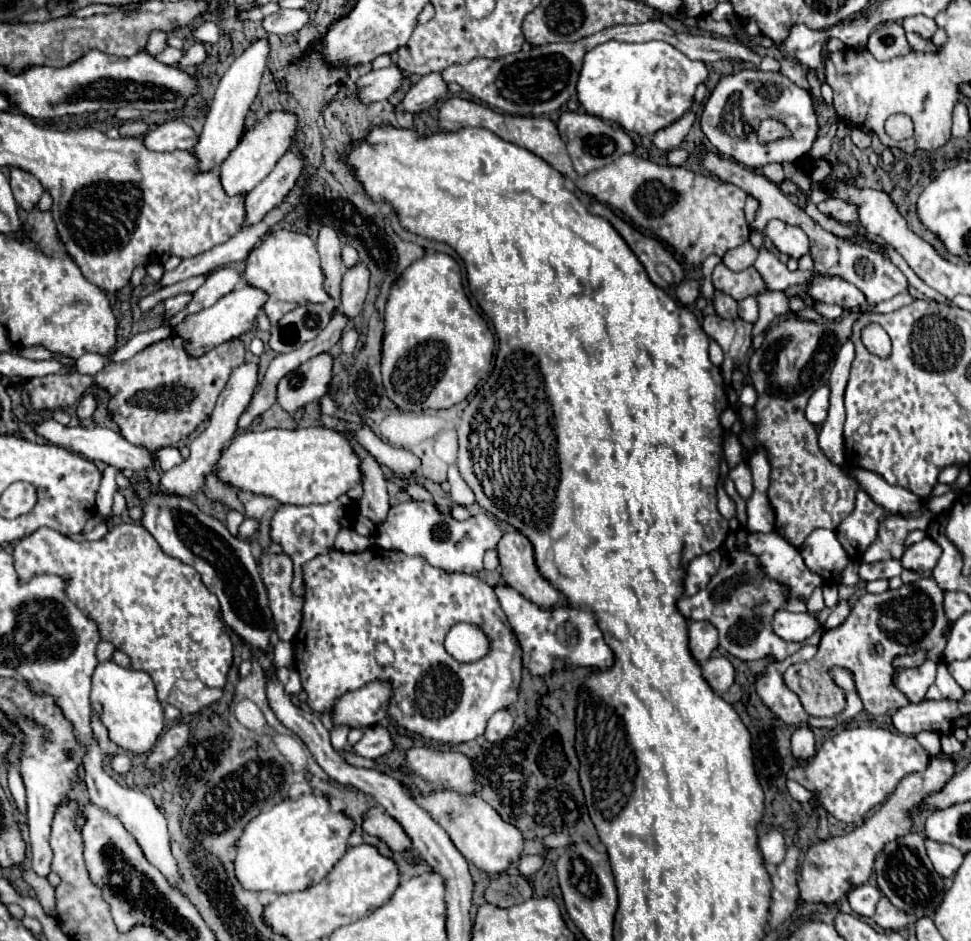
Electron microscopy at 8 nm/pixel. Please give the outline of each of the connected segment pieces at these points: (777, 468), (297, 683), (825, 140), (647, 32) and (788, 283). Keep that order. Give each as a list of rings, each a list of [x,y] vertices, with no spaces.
[[[848,312],[844,318],[834,320],[834,322],[824,322],[824,324],[798,320],[798,318],[780,318],[776,324],[772,324],[766,330],[762,346],[750,358],[750,378],[758,392],[758,402],[754,406],[756,416],[758,416],[758,426],[754,432],[746,432],[742,436],[742,442],[748,450],[754,450],[758,444],[768,450],[768,458],[772,466],[768,498],[776,512],[776,532],[784,536],[796,548],[802,546],[808,534],[816,528],[836,530],[844,522],[844,518],[848,518],[848,514],[852,514],[854,510],[856,482],[852,482],[852,478],[848,478],[840,466],[832,464],[822,454],[822,450],[818,448],[816,426],[812,426],[806,420],[804,408],[810,394],[828,382],[830,370],[840,352],[840,346],[846,340],[850,340],[852,326],[858,318],[860,318],[860,312]]]
[[[293,669],[290,672],[289,680],[285,685],[285,691],[291,695],[298,695],[302,690],[300,676],[297,670]]]
[[[837,121],[830,126],[828,133],[822,137],[817,137],[814,141],[810,153],[814,159],[822,159],[831,149],[832,139],[836,135]]]
[[[648,20],[644,24],[636,26],[612,26],[606,30],[600,30],[592,36],[586,36],[584,40],[578,42],[560,42],[560,44],[544,44],[532,48],[530,54],[526,52],[516,52],[508,54],[498,60],[488,60],[488,58],[474,58],[466,66],[450,66],[448,70],[442,72],[442,78],[446,82],[458,82],[466,92],[470,92],[474,98],[506,112],[506,114],[516,114],[516,116],[540,116],[540,114],[550,114],[558,108],[562,108],[574,94],[576,94],[576,78],[580,74],[582,58],[586,50],[592,50],[598,44],[604,44],[608,40],[618,40],[618,42],[648,42],[648,40],[664,40],[684,52],[692,60],[702,60],[702,62],[716,62],[724,58],[742,58],[752,64],[760,64],[761,58],[746,48],[744,44],[736,40],[722,40],[722,38],[706,38],[706,36],[692,36],[692,34],[678,34],[670,26],[666,26],[662,20]]]
[[[766,248],[760,250],[754,268],[764,278],[768,290],[786,290],[786,288],[794,288],[794,286],[806,286],[808,284],[808,278],[812,278],[816,274],[816,272],[808,274],[808,272],[802,272],[802,270],[790,272],[778,260],[778,256],[774,256],[772,252],[768,252]]]

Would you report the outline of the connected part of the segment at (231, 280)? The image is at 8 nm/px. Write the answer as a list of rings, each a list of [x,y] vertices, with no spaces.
[[[234,268],[214,270],[214,272],[206,278],[206,282],[192,294],[190,304],[188,304],[180,314],[176,314],[176,316],[170,320],[170,324],[174,326],[174,324],[182,322],[188,314],[194,314],[194,312],[200,312],[200,310],[212,306],[218,298],[222,298],[222,296],[226,296],[228,292],[232,292],[240,282],[242,282],[242,276],[240,276]]]

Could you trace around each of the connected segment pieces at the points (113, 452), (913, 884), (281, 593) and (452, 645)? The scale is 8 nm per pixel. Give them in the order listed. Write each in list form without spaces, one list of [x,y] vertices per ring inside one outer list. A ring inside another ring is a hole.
[[[42,420],[36,424],[34,432],[44,438],[50,444],[62,446],[74,454],[82,454],[84,458],[88,458],[90,462],[104,462],[110,464],[118,470],[122,468],[130,468],[130,470],[144,470],[148,466],[152,466],[154,454],[148,454],[148,450],[144,450],[142,446],[132,446],[122,434],[110,430],[110,428],[84,428],[84,426],[64,426],[56,420]]]
[[[910,832],[904,838],[898,838],[884,846],[876,858],[876,880],[880,892],[894,904],[900,906],[906,914],[914,918],[930,916],[936,912],[940,898],[944,896],[942,878],[932,870],[932,862],[926,856],[924,836]]]
[[[262,554],[258,558],[262,580],[268,590],[268,602],[280,640],[292,640],[302,620],[302,598],[290,592],[292,560],[284,554]]]
[[[456,624],[446,634],[446,652],[458,662],[476,662],[490,652],[490,638],[476,624]]]

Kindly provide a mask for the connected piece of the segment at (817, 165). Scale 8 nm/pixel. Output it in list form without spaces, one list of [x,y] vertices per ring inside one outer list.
[[[826,160],[814,162],[814,170],[812,170],[812,174],[810,174],[812,180],[824,180],[828,174],[830,174],[830,166],[828,166]]]

